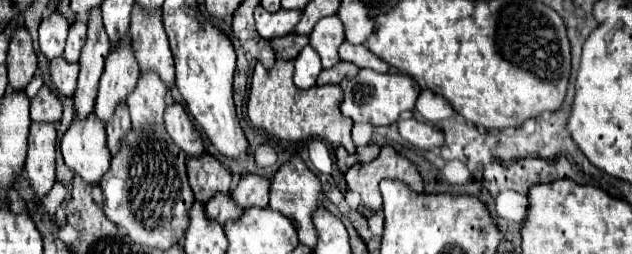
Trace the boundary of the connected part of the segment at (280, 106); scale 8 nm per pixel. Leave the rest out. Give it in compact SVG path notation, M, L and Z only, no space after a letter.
M277 60L273 70L265 70L261 64L255 66L247 100L247 114L255 128L263 128L277 140L307 142L311 138L319 138L333 146L345 146L349 154L355 154L355 144L351 140L353 120L339 112L341 102L343 90L337 84L311 86L309 90L301 90L293 84L293 62Z

